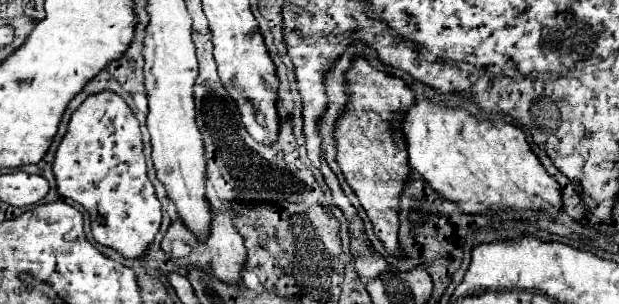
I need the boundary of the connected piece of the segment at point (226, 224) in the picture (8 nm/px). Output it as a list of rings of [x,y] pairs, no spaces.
[[[210,207],[210,213],[212,213],[212,221],[210,221],[210,233],[208,233],[206,239],[198,239],[192,231],[186,229],[186,225],[180,219],[176,219],[168,227],[168,233],[166,233],[164,241],[162,241],[162,251],[164,253],[170,253],[172,241],[174,239],[182,239],[186,245],[190,245],[190,255],[178,259],[176,265],[196,265],[196,267],[204,267],[204,269],[210,269],[220,281],[236,283],[236,281],[240,281],[240,267],[246,263],[244,241],[242,241],[240,233],[236,231],[236,227],[232,223],[232,217],[228,213],[220,213],[214,207]]]

